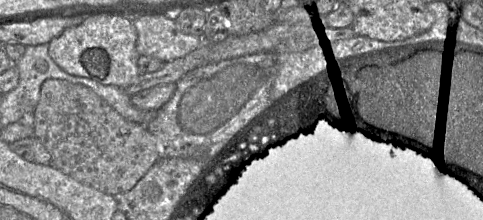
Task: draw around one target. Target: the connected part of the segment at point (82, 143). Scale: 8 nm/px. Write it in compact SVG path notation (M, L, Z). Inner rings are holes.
M60 79L45 80L41 86L40 99L33 111L32 124L33 136L36 136L50 153L52 166L83 184L92 186L101 192L113 196L117 196L132 189L136 183L148 172L148 170L161 159L157 148L156 138L151 132L149 132L145 124L140 124L134 122L134 120L128 120L124 118L92 89L81 84L75 84Z

